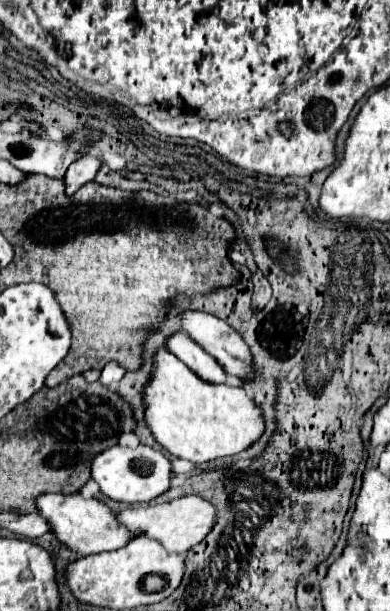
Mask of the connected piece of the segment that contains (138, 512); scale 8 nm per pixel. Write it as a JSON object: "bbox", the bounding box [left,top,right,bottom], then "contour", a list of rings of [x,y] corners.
{"bbox":[116,495,216,553],"contour":[[[186,495],[168,503],[152,505],[152,507],[130,507],[120,513],[116,513],[116,521],[122,523],[126,529],[132,531],[132,535],[146,535],[150,539],[156,539],[168,553],[186,553],[192,545],[200,543],[204,535],[212,529],[212,523],[216,521],[216,511],[212,511],[212,505],[204,501],[198,495]]]}

